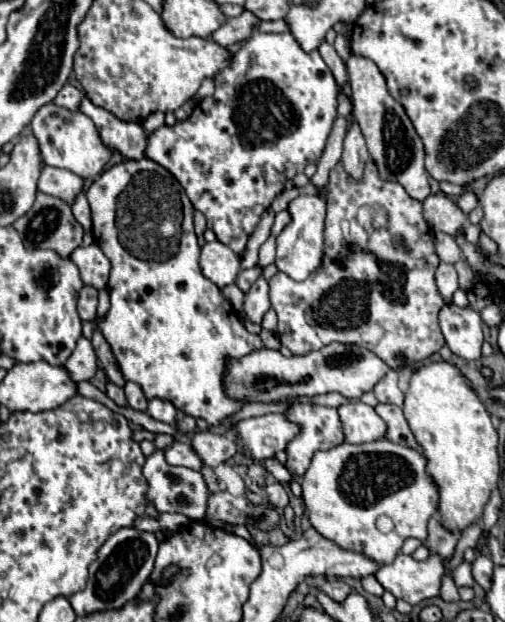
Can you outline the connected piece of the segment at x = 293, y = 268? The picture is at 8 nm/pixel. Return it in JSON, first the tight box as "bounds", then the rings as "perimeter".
{"bounds":[277,194,325,280],"perimeter":[[[301,194],[289,202],[291,222],[277,236],[277,268],[293,280],[305,280],[323,258],[323,224],[325,224],[325,196]]]}

